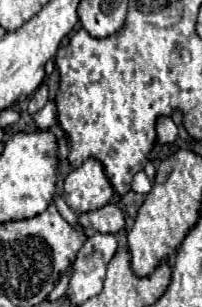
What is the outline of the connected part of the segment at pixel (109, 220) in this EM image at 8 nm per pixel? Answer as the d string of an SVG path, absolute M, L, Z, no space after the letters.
M107 203L103 205L103 209L81 213L79 225L83 229L93 229L99 233L119 233L125 227L125 217L115 203Z

